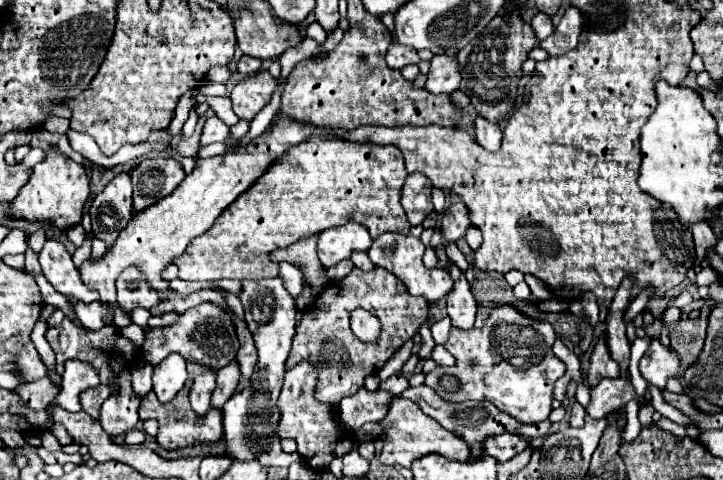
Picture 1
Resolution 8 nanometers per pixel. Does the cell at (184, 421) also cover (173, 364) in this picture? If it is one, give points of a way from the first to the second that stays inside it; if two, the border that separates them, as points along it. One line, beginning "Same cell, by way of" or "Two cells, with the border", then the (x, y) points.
Two cells, with the border (153, 390), (155, 391), (157, 398), (162, 403), (168, 403), (168, 401), (171, 401), (184, 388), (184, 383), (186, 382), (186, 379), (189, 377)

